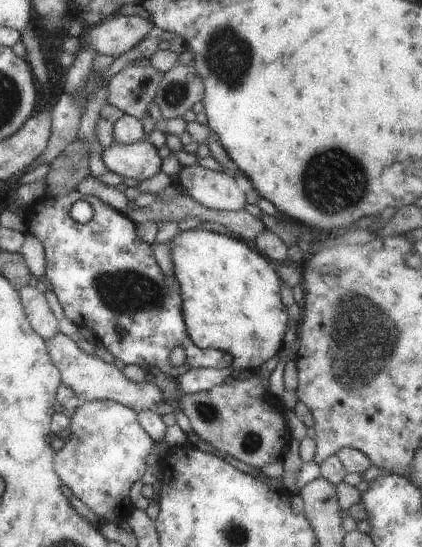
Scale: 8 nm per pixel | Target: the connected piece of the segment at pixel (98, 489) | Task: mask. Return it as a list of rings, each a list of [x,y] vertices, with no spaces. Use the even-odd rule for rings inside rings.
[[[107,399],[85,401],[74,410],[67,432],[63,435],[63,446],[55,451],[52,458],[53,470],[60,483],[67,486],[73,496],[79,498],[91,512],[95,513],[99,523],[103,520],[117,526],[125,524],[126,518],[134,509],[133,503],[129,500],[129,489],[141,478],[146,467],[146,457],[154,443],[154,440],[151,440],[139,426],[136,412],[131,407]]]

